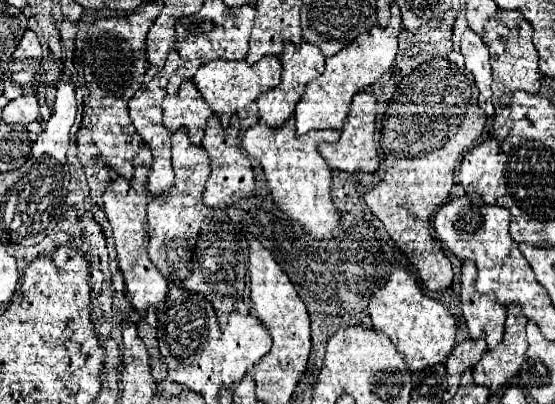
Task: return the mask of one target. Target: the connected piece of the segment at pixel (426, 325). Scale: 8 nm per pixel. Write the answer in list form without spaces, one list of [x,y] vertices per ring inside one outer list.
[[[393,268],[389,272],[389,276],[385,278],[385,284],[371,296],[369,300],[369,306],[367,306],[367,312],[371,316],[371,324],[377,332],[385,332],[391,342],[395,344],[395,348],[399,348],[399,352],[405,354],[405,362],[407,362],[407,368],[409,370],[423,370],[427,366],[433,366],[433,364],[439,364],[439,362],[445,362],[447,356],[451,354],[453,350],[453,344],[455,344],[455,318],[453,314],[435,298],[427,296],[421,288],[419,288],[419,282],[417,278],[405,270],[405,268]]]

